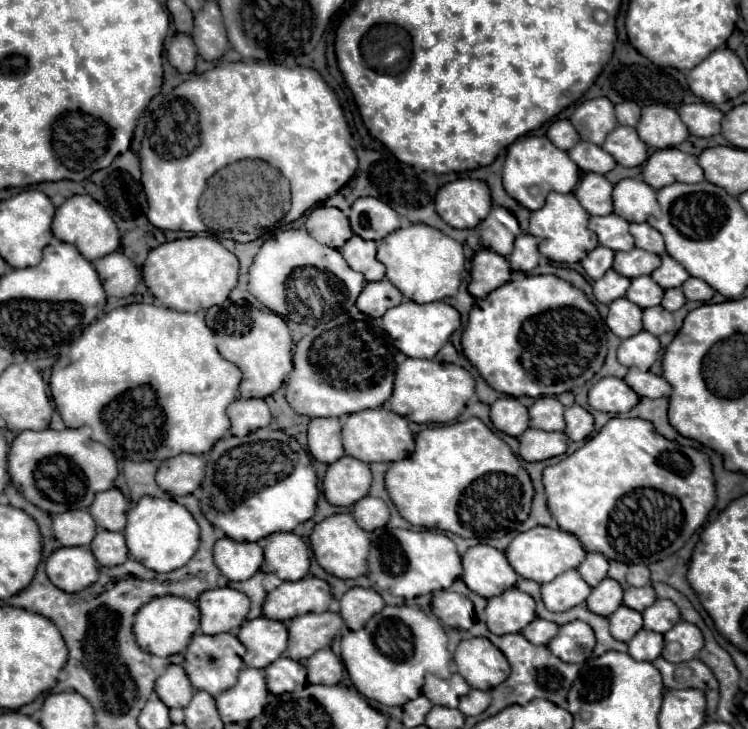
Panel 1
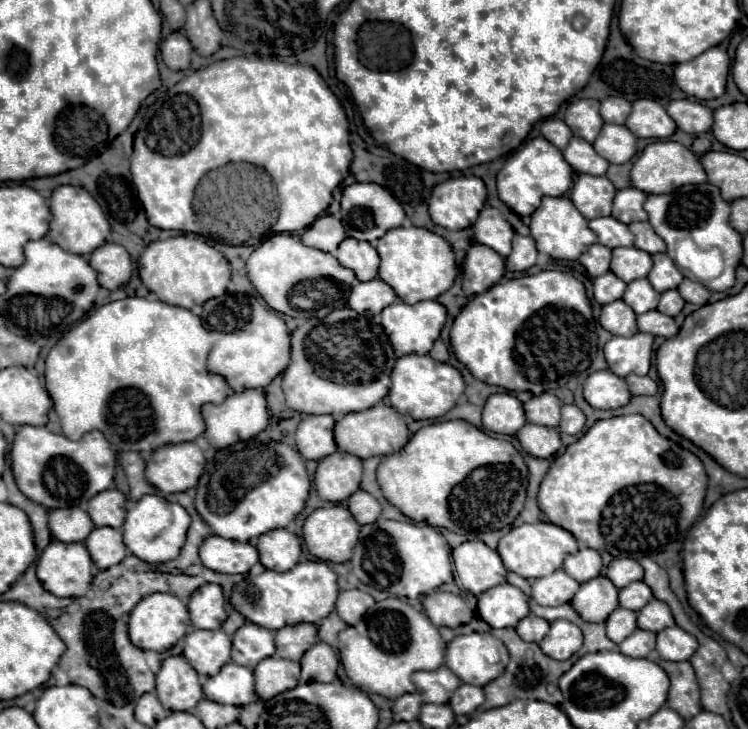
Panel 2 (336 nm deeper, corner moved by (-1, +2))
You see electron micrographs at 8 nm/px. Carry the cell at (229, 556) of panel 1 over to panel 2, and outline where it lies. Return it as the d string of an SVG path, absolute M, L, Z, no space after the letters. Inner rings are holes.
M211 535L201 545L201 561L217 573L249 573L249 569L259 561L259 553L251 543L237 543Z

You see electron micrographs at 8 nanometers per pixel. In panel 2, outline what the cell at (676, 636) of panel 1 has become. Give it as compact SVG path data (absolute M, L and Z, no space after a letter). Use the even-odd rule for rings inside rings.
M677 625L657 633L657 653L667 661L687 661L697 651L697 645L697 639Z

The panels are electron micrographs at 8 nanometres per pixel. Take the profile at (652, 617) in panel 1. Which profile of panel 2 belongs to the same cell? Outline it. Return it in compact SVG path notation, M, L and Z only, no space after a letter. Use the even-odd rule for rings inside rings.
M653 599L637 613L637 627L639 629L647 629L647 631L657 633L657 631L663 631L673 625L675 625L675 619L673 619L673 613L665 601Z

